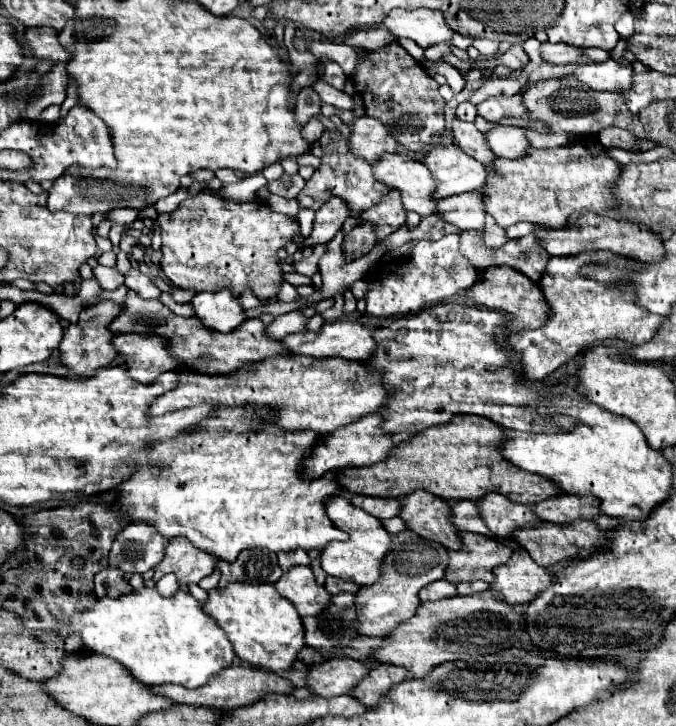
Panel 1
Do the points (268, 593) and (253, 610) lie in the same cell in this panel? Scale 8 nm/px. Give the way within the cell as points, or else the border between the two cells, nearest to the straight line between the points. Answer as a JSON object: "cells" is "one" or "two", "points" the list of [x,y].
{"cells":"one","points":[[247,600]]}

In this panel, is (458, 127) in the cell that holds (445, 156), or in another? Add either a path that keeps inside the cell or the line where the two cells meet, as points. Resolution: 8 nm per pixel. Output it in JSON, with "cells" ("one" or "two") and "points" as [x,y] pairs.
{"cells":"two","points":[[454,144],[457,149],[476,157],[477,161],[486,166]]}

